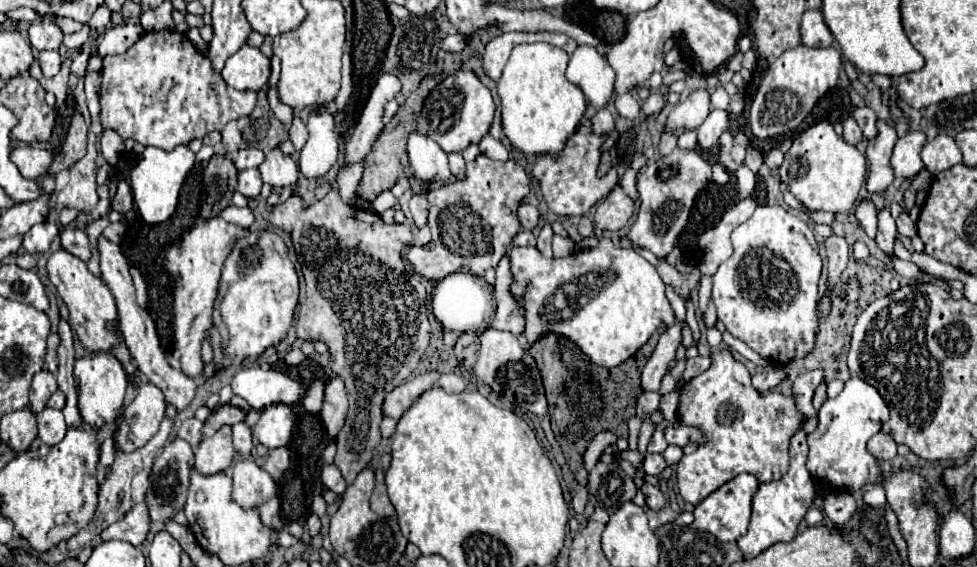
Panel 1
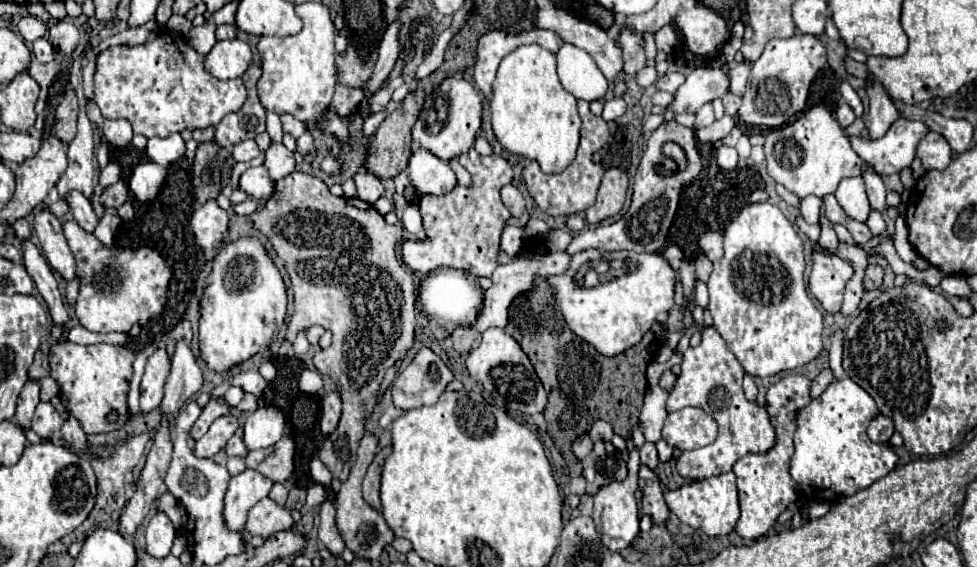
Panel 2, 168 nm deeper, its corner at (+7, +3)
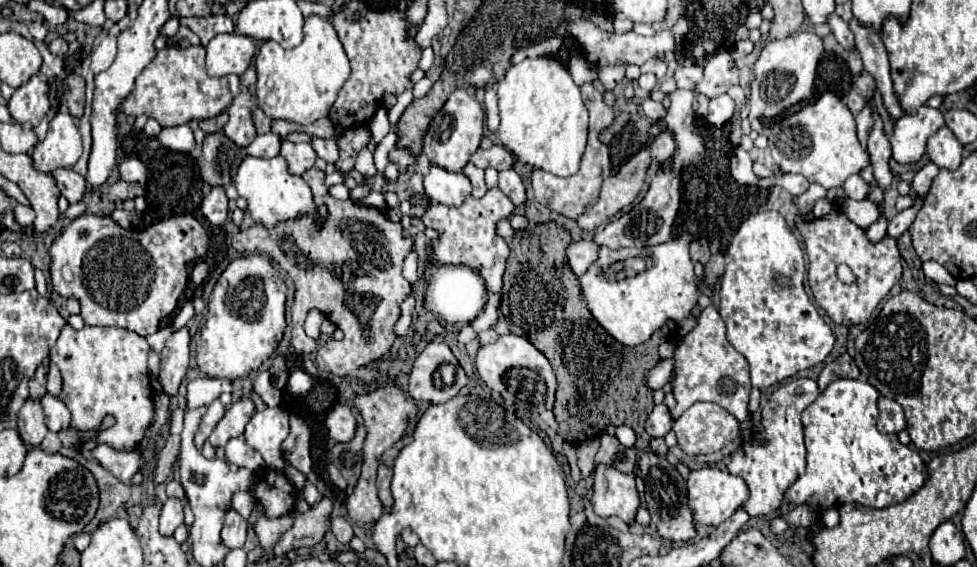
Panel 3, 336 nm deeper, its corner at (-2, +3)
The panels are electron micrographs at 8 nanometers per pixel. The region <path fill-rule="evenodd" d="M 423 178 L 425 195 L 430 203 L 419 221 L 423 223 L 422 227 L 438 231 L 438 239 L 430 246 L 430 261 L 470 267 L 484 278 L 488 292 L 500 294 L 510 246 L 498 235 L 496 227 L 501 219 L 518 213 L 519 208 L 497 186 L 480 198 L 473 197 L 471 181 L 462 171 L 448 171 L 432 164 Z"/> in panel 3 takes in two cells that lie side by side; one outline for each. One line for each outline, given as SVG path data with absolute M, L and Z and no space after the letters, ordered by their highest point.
M432 164L423 178L425 195L446 206L459 207L472 193L471 181L462 171L448 171Z
M495 186L480 198L470 194L459 207L430 201L422 215L422 227L438 231L438 239L430 246L430 261L434 264L460 264L477 271L484 279L488 292L500 294L503 275L510 254L509 242L498 235L496 227L501 219L518 213L519 208Z

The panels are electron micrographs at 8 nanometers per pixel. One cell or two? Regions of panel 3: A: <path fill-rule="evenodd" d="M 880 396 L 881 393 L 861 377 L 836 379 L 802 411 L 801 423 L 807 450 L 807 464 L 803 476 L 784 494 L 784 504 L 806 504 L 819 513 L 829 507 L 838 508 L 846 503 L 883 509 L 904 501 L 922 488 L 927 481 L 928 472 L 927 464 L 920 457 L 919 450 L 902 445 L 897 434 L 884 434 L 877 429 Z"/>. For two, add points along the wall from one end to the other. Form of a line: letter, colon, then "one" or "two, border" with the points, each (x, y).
A: one

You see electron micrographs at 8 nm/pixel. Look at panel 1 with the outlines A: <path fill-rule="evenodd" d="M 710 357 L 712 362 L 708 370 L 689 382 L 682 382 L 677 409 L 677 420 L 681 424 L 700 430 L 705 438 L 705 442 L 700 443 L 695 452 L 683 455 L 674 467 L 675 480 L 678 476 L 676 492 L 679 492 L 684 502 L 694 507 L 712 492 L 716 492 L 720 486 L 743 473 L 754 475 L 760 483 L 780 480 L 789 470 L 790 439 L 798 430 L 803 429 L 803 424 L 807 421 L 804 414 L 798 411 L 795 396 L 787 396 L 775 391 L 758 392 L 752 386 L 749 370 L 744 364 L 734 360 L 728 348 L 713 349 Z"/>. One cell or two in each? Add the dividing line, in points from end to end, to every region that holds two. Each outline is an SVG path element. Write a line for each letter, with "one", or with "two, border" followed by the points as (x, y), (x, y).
A: one

